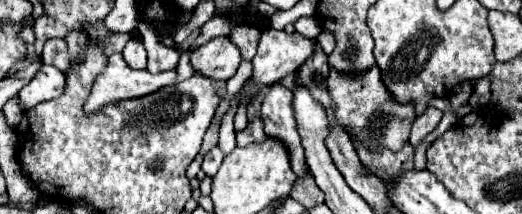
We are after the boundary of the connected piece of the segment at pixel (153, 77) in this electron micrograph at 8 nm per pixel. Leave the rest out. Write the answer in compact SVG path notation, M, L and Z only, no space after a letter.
M115 52L109 56L109 66L105 68L105 72L97 76L91 96L85 102L85 112L87 114L97 112L109 102L139 98L175 82L177 82L175 70L157 72L157 74L147 72L147 68L133 70L123 60L121 52Z

